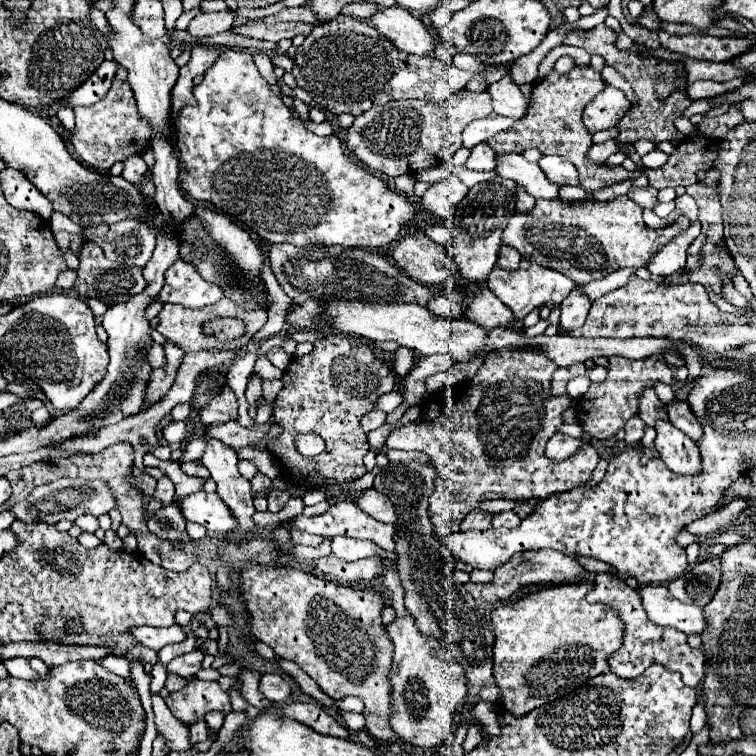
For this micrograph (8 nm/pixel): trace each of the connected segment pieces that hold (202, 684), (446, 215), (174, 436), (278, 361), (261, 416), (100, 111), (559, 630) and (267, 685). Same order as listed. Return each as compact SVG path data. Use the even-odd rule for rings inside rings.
M194 679L184 689L170 693L166 699L172 715L184 723L204 719L208 711L230 711L230 697L216 681Z
M450 177L444 181L434 183L422 197L422 205L434 215L442 217L442 220L452 225L452 215L458 209L458 203L468 195L468 187L458 179ZM451 217L451 219L450 219Z
M174 421L172 425L168 425L164 429L164 439L168 443L182 443L186 439L186 435L188 435L188 427L186 427L186 423L180 423L180 421Z
M272 347L272 349L266 353L266 357L268 357L268 361L270 361L274 367L278 367L278 369L282 369L282 371L286 371L286 367L288 367L288 363L290 363L290 357L282 351L282 347Z
M260 397L260 401L258 401L258 410L257 410L256 420L257 424L262 424L270 419L270 415L272 415L272 407L270 407L270 403L264 399L264 397Z
M114 79L108 95L102 101L94 103L92 107L76 107L74 115L76 129L70 135L74 153L80 161L84 161L88 167L94 167L98 173L106 173L116 161L124 161L130 155L142 155L150 149L152 127L138 115L136 99L128 81Z
M578 581L578 583L564 583L556 587L548 587L536 593L530 593L514 603L498 605L492 611L492 625L494 625L494 679L500 689L500 703L502 707L512 713L514 717L524 717L532 709L548 705L562 695L574 691L576 687L584 685L588 679L608 673L606 657L612 651L622 647L622 631L624 623L616 615L612 607L604 603L588 603L586 593L592 589L592 583Z
M274 673L262 675L258 689L266 699L270 699L274 703L282 703L290 695L290 685L280 675L274 675Z

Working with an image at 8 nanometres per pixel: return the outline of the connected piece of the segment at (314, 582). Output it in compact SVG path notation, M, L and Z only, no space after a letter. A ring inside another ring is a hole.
M246 565L240 569L240 593L250 613L250 631L258 641L270 645L278 657L298 663L300 669L318 683L322 693L326 693L334 701L344 699L346 695L360 697L364 703L362 713L366 717L366 731L378 741L398 741L388 723L388 671L392 665L394 643L388 637L386 625L382 623L382 609L386 607L386 603L380 593L372 589L338 585L302 569L272 569L260 565Z

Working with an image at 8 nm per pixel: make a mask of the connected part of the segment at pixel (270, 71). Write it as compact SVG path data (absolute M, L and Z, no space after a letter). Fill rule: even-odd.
M256 51L256 53L254 53L254 61L256 61L258 71L260 71L260 73L262 73L262 75L268 79L270 91L272 91L276 97L280 97L280 89L278 89L278 85L276 85L276 75L274 75L274 65L272 65L270 57L268 57L266 53Z

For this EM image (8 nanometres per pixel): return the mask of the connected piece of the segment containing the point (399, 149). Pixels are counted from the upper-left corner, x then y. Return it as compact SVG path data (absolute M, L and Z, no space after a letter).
M462 91L442 103L428 103L416 99L390 101L380 107L372 107L364 115L356 117L346 135L346 149L362 161L370 171L382 173L388 179L398 175L412 175L420 169L428 169L444 161L444 155L454 155L462 147L464 127L480 117L492 113L492 99L488 91L472 93Z

